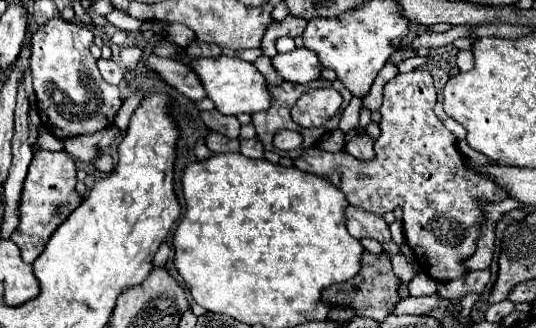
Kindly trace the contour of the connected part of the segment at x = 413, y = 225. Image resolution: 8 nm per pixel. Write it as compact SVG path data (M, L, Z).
M416 69L410 73L400 73L398 77L394 77L384 85L384 103L380 107L382 133L374 145L376 159L368 163L358 163L346 153L328 153L324 149L310 147L298 159L294 159L294 165L300 171L306 173L310 171L314 175L324 177L328 183L332 183L346 195L350 205L356 205L364 211L380 215L400 205L404 211L406 241L410 249L416 251L414 257L420 263L420 269L436 281L452 281L468 273L464 269L464 259L468 259L476 251L476 235L480 235L480 225L484 219L479 202L497 203L506 199L508 195L492 179L468 171L468 167L464 167L464 157L456 149L456 139L434 115L434 105L436 105L436 87L428 71Z

